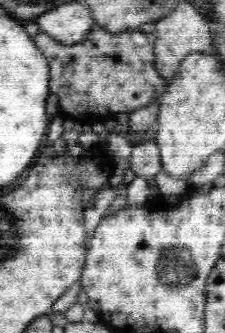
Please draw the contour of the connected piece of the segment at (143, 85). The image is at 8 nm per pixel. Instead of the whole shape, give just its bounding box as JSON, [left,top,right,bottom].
[34,23,168,125]

